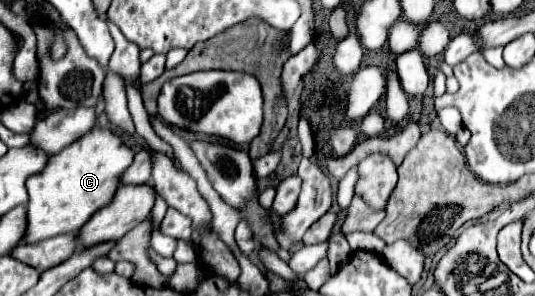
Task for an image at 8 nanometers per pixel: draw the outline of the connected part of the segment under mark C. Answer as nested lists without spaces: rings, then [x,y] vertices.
[[[100,127],[90,129],[60,153],[50,155],[46,167],[26,181],[30,201],[26,207],[26,235],[22,241],[38,243],[56,235],[76,233],[98,209],[112,201],[120,185],[120,175],[130,167],[132,159],[132,149],[110,129]]]

